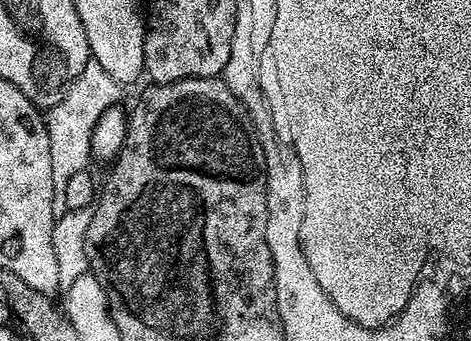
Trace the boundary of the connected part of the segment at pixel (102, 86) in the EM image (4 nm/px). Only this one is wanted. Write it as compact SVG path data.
M90 60L75 76L75 80L67 88L63 100L59 104L48 107L44 115L47 136L49 137L49 151L51 152L51 180L54 191L60 192L75 176L75 172L89 170L92 152L92 133L99 123L99 118L113 105L122 100L123 88L97 62Z

